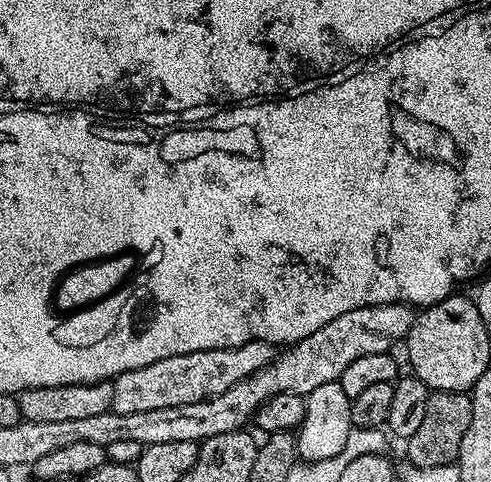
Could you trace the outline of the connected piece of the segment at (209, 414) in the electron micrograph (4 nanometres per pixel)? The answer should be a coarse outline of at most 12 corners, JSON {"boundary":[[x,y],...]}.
{"boundary":[[402,302],[350,309],[201,403],[30,421],[44,451],[149,447],[239,431],[270,397],[306,397],[407,340]]}

